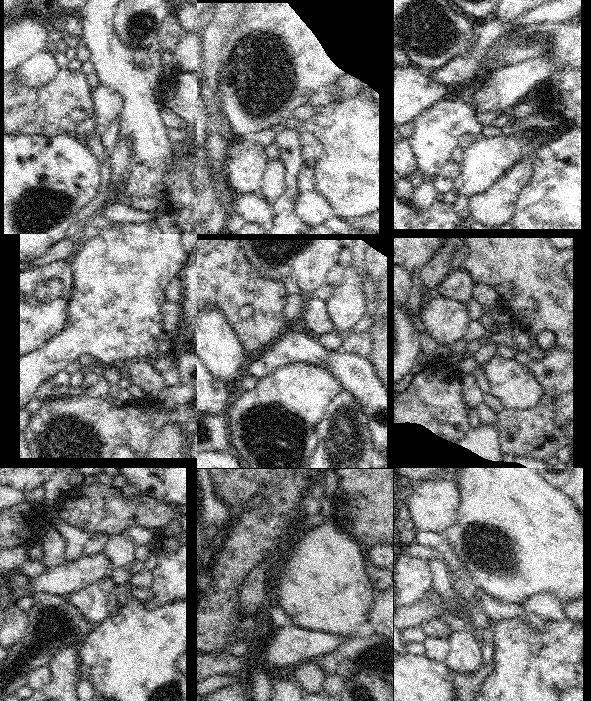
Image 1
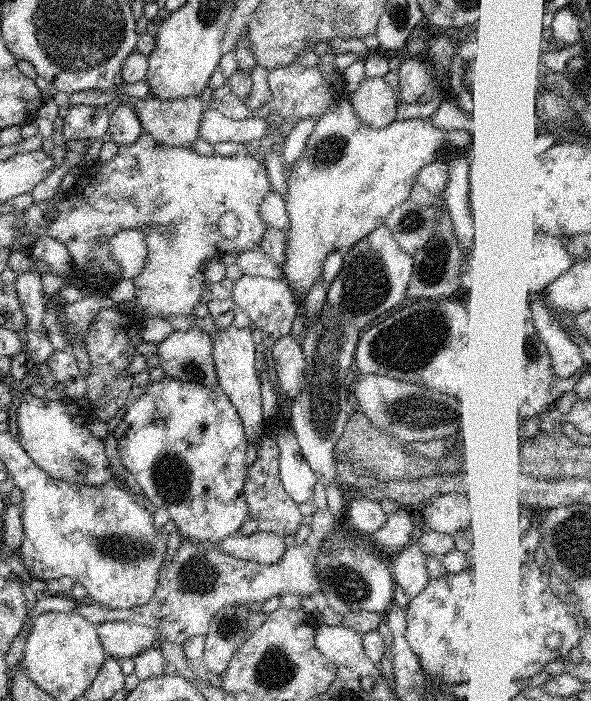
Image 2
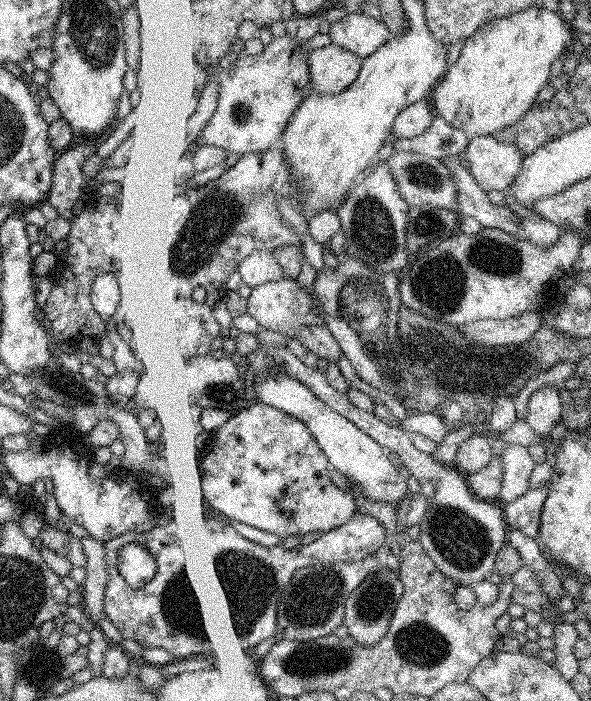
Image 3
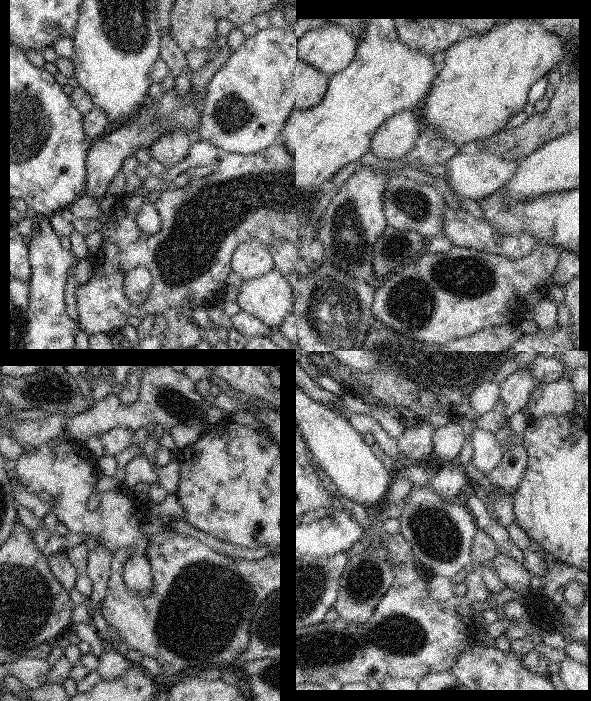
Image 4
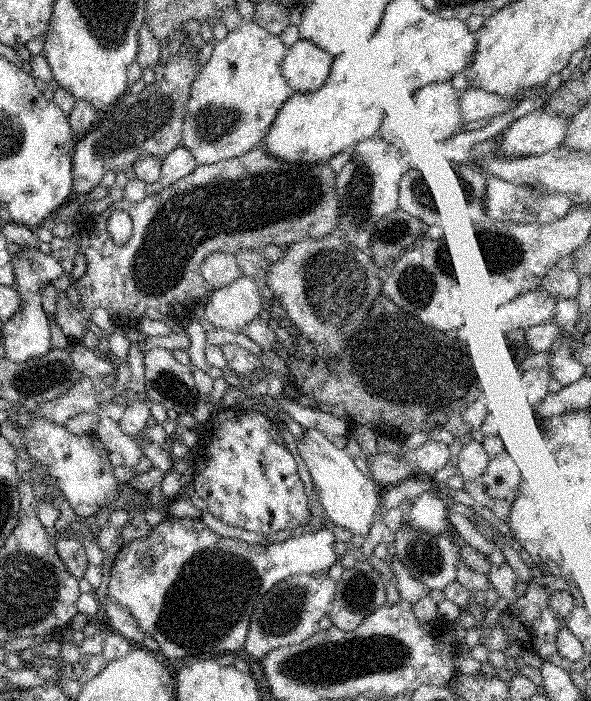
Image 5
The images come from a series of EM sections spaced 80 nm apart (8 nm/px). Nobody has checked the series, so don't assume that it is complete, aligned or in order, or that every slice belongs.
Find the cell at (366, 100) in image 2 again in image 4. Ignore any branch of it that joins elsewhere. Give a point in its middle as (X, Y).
(303, 87)

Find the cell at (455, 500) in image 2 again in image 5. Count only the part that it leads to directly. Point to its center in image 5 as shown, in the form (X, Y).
(535, 386)

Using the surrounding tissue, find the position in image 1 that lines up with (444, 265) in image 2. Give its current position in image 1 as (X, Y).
(197, 420)

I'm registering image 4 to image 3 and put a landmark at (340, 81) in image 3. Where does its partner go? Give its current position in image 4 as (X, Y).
(304, 102)

